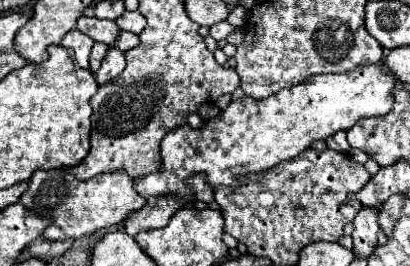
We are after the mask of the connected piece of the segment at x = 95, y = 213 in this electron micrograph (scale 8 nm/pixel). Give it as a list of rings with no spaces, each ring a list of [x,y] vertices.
[[[65,169],[37,171],[29,181],[29,189],[21,195],[21,203],[33,213],[47,213],[53,217],[53,223],[43,231],[45,239],[79,239],[103,227],[123,223],[129,213],[139,211],[145,205],[145,199],[133,189],[133,185],[135,179],[131,179],[125,171],[97,175],[89,181],[79,181]]]

